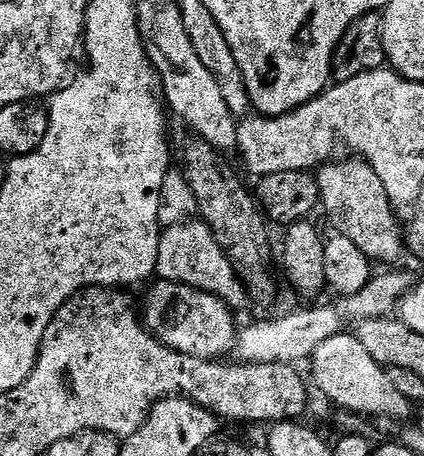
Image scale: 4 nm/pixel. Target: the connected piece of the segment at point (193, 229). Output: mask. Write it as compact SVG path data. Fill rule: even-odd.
M188 219L180 224L167 226L159 234L156 273L161 280L174 281L177 285L187 285L193 289L216 295L224 304L230 306L231 310L239 311L238 309L248 305L246 288L238 277L228 253L220 247L220 243L212 235L211 229L200 219Z

